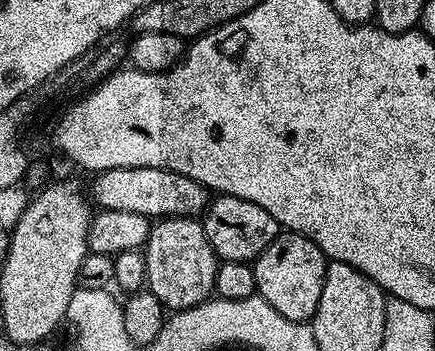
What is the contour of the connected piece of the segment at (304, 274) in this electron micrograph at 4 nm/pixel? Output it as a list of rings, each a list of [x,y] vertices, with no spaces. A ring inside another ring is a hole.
[[[278,232],[277,238],[252,262],[257,284],[256,296],[263,298],[283,319],[312,322],[319,307],[319,295],[323,295],[323,279],[327,258],[325,252],[311,239],[298,233]]]

